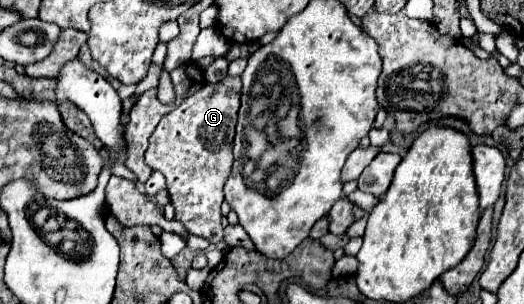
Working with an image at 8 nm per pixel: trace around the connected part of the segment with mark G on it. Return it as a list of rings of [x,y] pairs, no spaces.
[[[226,77],[216,85],[206,83],[200,91],[186,97],[182,105],[162,117],[146,151],[146,165],[166,177],[170,201],[176,209],[176,221],[191,234],[213,244],[224,236],[224,227],[220,225],[220,205],[224,201],[222,187],[234,161],[232,141],[241,88],[240,77]]]

